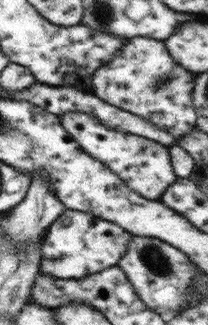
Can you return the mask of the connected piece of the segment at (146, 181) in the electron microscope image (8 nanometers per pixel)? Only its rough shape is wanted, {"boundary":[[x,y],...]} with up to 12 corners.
{"boundary":[[67,112],[64,130],[143,198],[178,178],[169,147]]}

